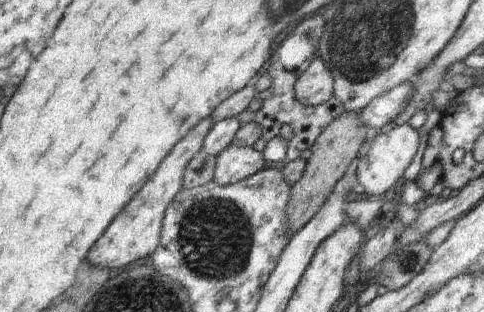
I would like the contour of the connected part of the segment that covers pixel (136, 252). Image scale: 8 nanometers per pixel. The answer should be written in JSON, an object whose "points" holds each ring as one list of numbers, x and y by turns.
{"points":[[206,117,201,120,182,140,179,140,170,154,161,162,158,170,150,180,130,200,128,206,112,220,112,224,102,233,88,254,88,262,102,268,124,268,134,260,144,260,150,256,159,245,162,221,168,205,183,188,183,176,188,163,196,153,203,148,203,140,213,127,215,120]]}

